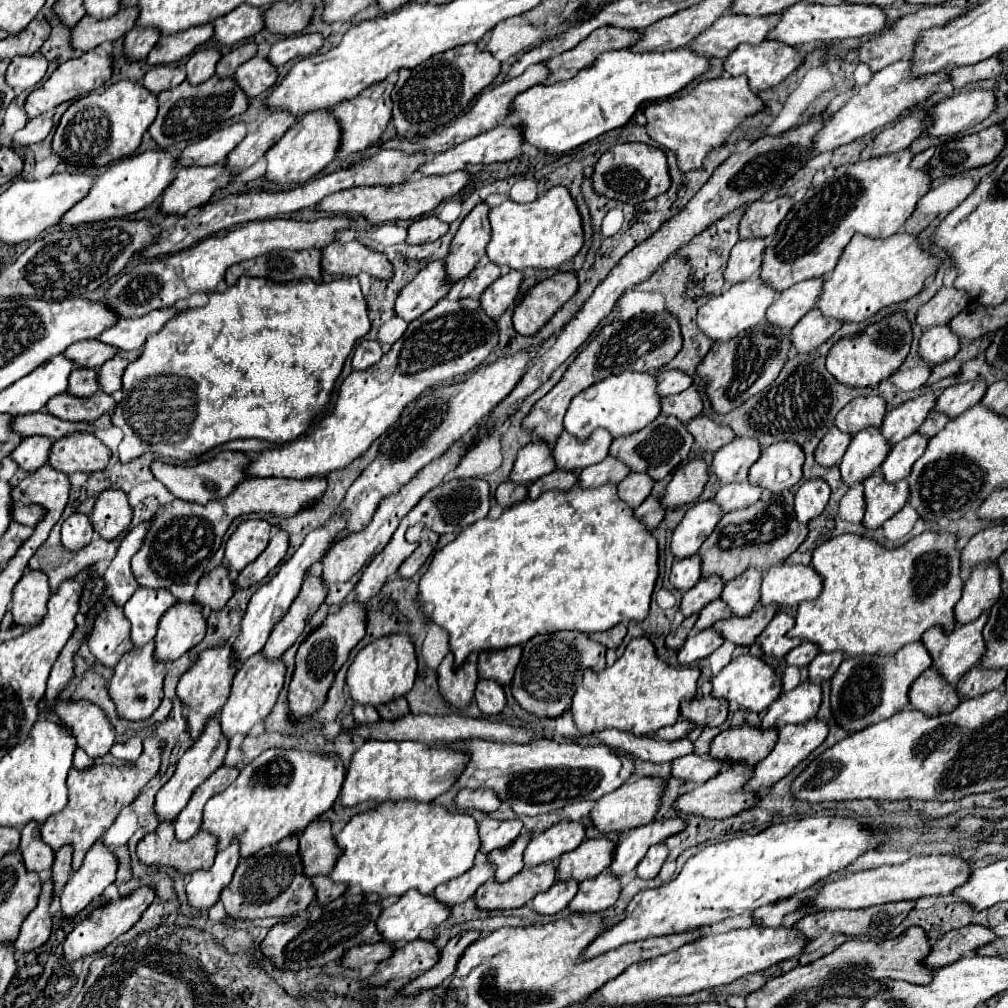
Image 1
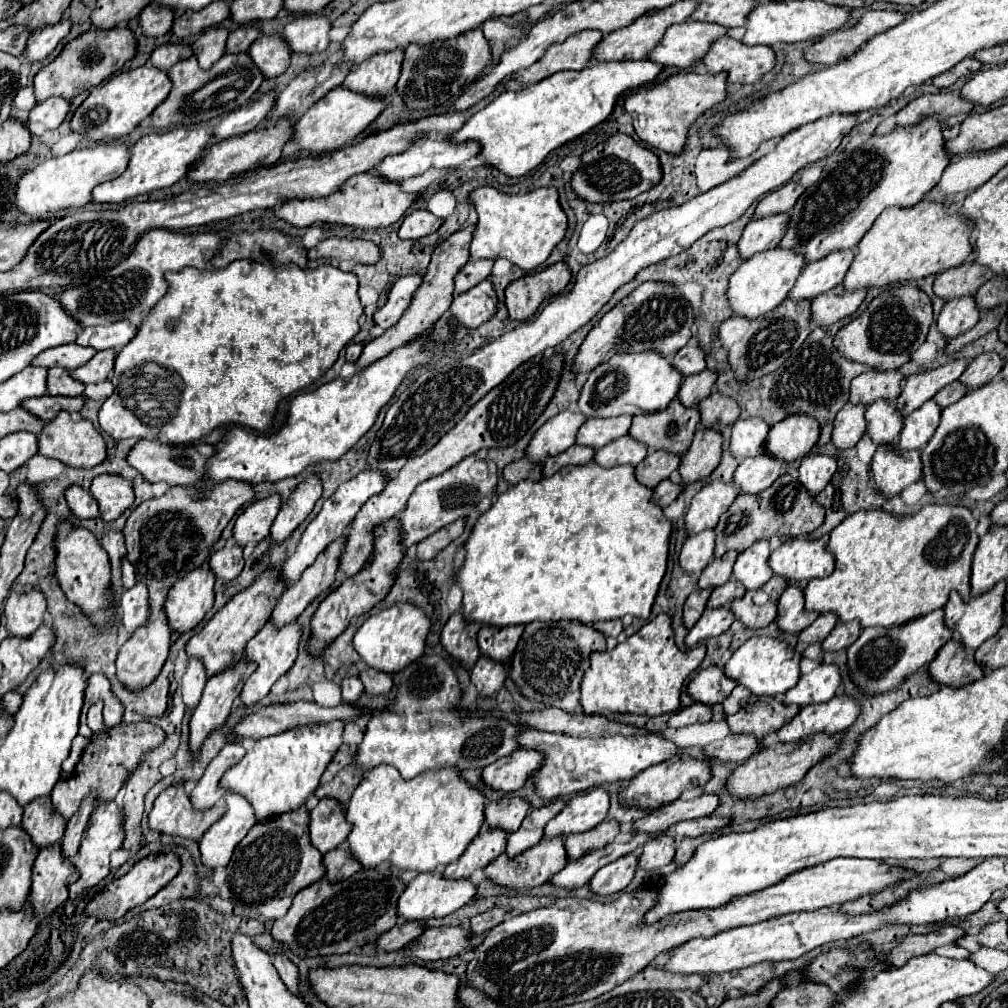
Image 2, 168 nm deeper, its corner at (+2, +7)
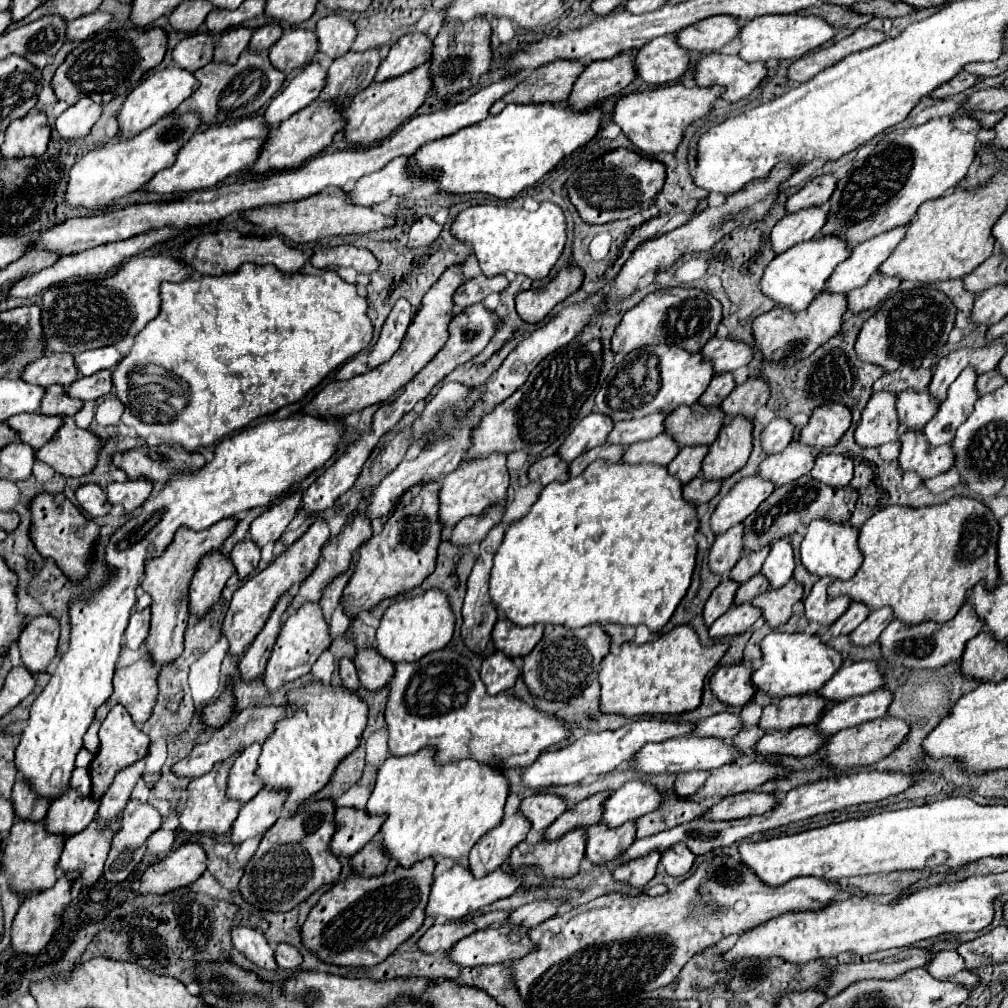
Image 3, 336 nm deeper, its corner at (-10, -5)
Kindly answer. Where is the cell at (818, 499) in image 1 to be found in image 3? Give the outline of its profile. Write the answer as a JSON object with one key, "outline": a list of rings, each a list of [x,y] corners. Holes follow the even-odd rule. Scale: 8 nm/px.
{"outline":[[[824,452],[816,458],[816,464],[812,468],[812,476],[828,486],[842,488],[848,486],[854,474],[854,462],[852,458],[844,454],[834,454],[834,452]]]}

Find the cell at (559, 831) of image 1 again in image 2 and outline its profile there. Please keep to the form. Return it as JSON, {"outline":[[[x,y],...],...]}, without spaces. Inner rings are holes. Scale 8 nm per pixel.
{"outline":[[[602,788],[576,794],[564,810],[544,826],[544,838],[566,838],[568,834],[580,834],[594,828],[606,818],[608,804],[610,798]]]}

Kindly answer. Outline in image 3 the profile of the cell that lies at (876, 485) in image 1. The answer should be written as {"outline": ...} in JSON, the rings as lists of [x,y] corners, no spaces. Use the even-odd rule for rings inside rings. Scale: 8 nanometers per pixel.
{"outline":[[[904,430],[900,434],[902,452],[900,452],[900,466],[904,470],[916,470],[922,480],[934,478],[940,472],[946,472],[954,466],[954,450],[952,444],[930,446],[924,432]]]}

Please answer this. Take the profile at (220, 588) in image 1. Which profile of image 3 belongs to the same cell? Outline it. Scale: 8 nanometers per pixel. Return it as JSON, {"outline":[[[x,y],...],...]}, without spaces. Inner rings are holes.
{"outline":[[[242,540],[234,546],[234,550],[230,552],[230,558],[236,566],[238,576],[244,580],[246,576],[250,576],[260,562],[260,548],[252,542],[252,540]]]}

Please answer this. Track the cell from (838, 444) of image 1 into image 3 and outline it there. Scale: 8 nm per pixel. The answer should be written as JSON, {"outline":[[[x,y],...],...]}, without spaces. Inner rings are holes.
{"outline":[[[876,392],[862,412],[862,420],[856,428],[856,442],[862,448],[882,446],[886,442],[898,440],[898,412],[896,394]]]}

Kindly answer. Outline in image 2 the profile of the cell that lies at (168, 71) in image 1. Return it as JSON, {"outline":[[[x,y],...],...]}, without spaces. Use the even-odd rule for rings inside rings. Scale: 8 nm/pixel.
{"outline":[[[166,44],[166,46],[160,46],[152,52],[150,62],[152,62],[154,68],[160,68],[162,72],[168,72],[176,62],[180,62],[184,58],[190,58],[190,56],[192,56],[190,46],[186,46],[186,44]]]}

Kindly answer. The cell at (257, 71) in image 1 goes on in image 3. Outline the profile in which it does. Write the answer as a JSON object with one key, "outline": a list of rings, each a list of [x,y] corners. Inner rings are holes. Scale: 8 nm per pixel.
{"outline":[[[294,28],[284,32],[284,36],[270,48],[272,64],[282,72],[292,72],[308,64],[318,52],[318,38],[310,30]]]}

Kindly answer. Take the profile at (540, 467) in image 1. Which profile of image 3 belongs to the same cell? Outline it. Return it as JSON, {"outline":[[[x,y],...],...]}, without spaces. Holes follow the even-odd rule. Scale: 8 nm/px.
{"outline":[[[600,412],[588,414],[568,434],[568,438],[564,440],[564,444],[558,450],[558,456],[566,462],[572,462],[582,452],[606,442],[612,428],[614,428],[614,422],[612,422],[610,416],[600,414]]]}

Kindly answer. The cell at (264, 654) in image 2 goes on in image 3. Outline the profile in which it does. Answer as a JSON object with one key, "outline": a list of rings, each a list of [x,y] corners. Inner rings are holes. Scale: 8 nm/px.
{"outline":[[[308,602],[302,608],[298,608],[296,612],[292,612],[290,618],[286,620],[286,624],[276,640],[276,646],[272,650],[272,656],[266,664],[266,674],[264,674],[266,688],[270,692],[274,692],[284,682],[290,682],[290,680],[296,680],[296,678],[308,674],[312,664],[316,662],[316,658],[324,650],[328,650],[330,644],[332,644],[332,636],[328,632],[328,622],[324,620],[324,614],[322,614],[322,608],[318,602]]]}

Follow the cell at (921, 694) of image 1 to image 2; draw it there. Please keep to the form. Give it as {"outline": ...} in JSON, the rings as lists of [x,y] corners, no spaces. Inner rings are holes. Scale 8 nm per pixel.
{"outline":[[[950,640],[930,662],[928,674],[940,686],[962,688],[966,684],[972,684],[972,680],[982,678],[984,670],[978,668],[974,660],[968,660],[964,652],[960,652],[960,644],[956,644],[956,640]]]}

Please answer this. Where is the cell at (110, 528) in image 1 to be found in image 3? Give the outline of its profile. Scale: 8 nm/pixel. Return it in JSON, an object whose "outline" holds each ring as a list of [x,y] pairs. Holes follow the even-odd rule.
{"outline":[[[138,478],[138,480],[126,480],[126,482],[112,482],[106,488],[110,504],[122,504],[128,512],[136,510],[144,500],[150,496],[154,484],[148,478]]]}

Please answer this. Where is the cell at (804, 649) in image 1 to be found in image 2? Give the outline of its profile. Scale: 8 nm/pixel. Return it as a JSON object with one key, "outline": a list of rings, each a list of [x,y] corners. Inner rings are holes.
{"outline":[[[818,616],[804,632],[798,636],[798,646],[808,646],[814,642],[822,642],[832,628],[836,626],[836,616]]]}

